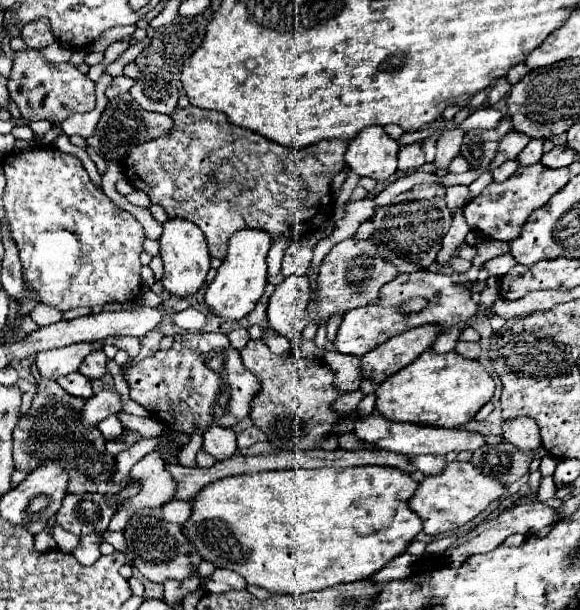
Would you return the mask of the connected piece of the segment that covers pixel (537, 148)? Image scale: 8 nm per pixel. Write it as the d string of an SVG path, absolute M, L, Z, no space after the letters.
M531 140L531 144L527 144L527 148L517 156L517 162L521 166L531 166L539 162L541 156L543 156L543 140Z

